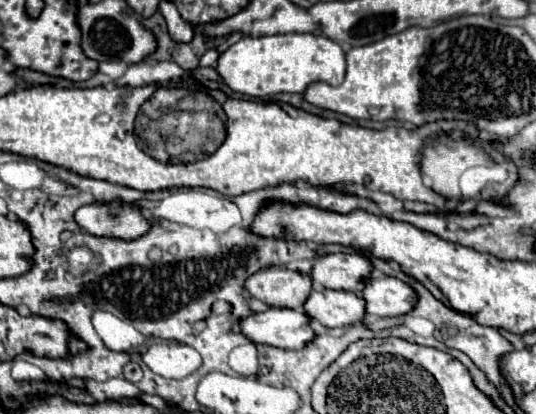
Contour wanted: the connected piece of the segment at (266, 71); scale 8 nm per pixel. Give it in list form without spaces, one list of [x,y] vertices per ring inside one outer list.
[[[277,34],[263,38],[243,36],[231,48],[221,52],[217,60],[217,72],[223,76],[225,84],[235,92],[255,98],[281,92],[303,94],[313,82],[339,86],[345,78],[345,68],[345,50],[341,44],[319,34]]]

